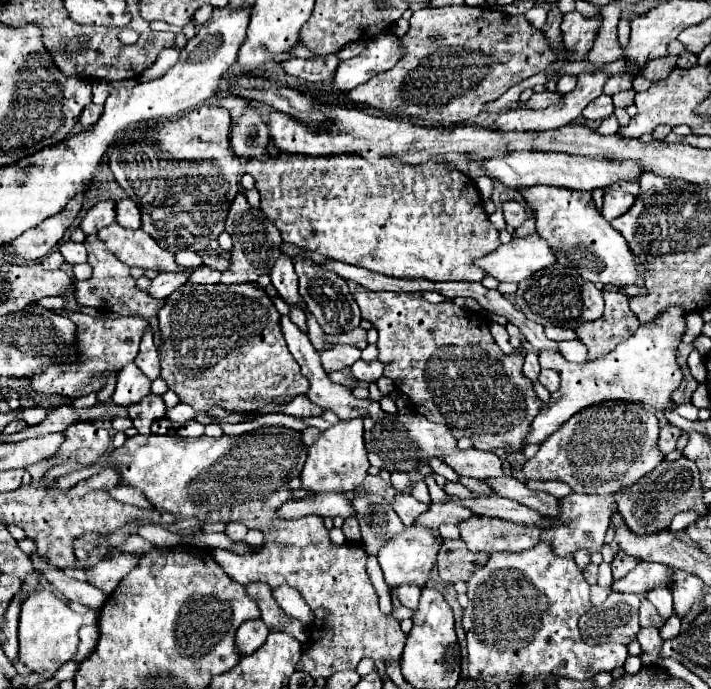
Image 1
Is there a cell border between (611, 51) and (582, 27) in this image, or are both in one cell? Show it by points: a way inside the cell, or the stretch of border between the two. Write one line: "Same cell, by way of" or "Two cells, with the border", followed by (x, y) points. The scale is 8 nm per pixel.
Two cells, with the border (586, 60), (587, 54), (591, 51), (591, 48), (593, 47), (594, 39), (597, 35), (598, 27), (600, 26), (601, 17), (599, 12)

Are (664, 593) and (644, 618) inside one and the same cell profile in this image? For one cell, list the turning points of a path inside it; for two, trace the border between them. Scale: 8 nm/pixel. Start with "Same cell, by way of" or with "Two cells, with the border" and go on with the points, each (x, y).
Two cells, with the border (644, 596), (657, 608), (664, 621)

